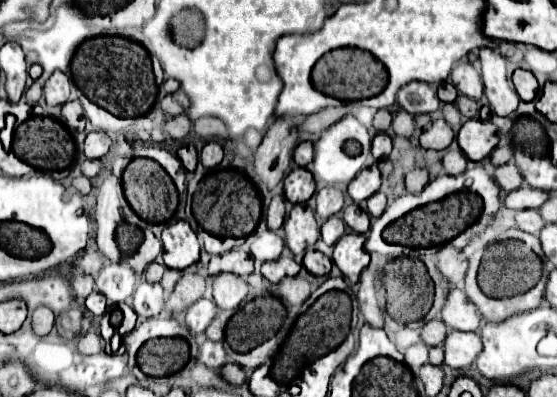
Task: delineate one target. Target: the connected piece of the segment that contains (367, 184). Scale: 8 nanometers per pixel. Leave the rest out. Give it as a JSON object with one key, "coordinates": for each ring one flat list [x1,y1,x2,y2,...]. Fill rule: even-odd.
{"coordinates":[[373,164,373,166,361,170,359,176,355,176,355,180,351,180,351,184,347,188,347,194,355,202,361,202,361,200,367,200,371,194,375,194,379,190,379,186,381,186,381,172]]}

